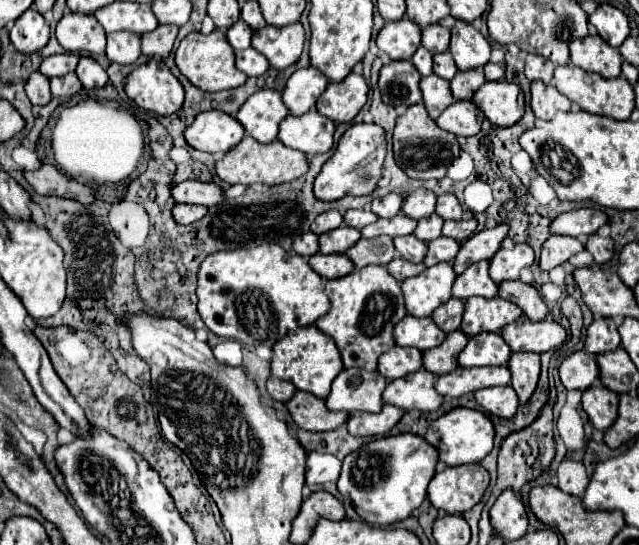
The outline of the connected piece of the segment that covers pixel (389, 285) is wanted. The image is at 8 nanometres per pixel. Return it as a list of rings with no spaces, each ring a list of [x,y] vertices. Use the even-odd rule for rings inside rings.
[[[370,264],[356,268],[344,278],[328,280],[326,294],[332,308],[316,322],[316,326],[336,342],[344,366],[376,370],[378,358],[396,344],[392,338],[392,328],[406,316],[406,306],[398,282],[384,266]]]

